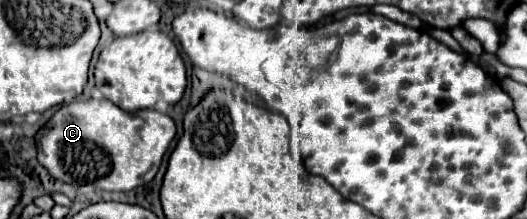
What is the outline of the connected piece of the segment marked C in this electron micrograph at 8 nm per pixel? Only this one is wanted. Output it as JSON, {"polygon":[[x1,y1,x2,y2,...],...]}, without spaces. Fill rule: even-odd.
{"polygon":[[79,100,59,108,39,134,39,162,51,176,73,186,93,184,101,190,127,192,149,184,177,136,169,114,141,110,127,114,109,100]]}

